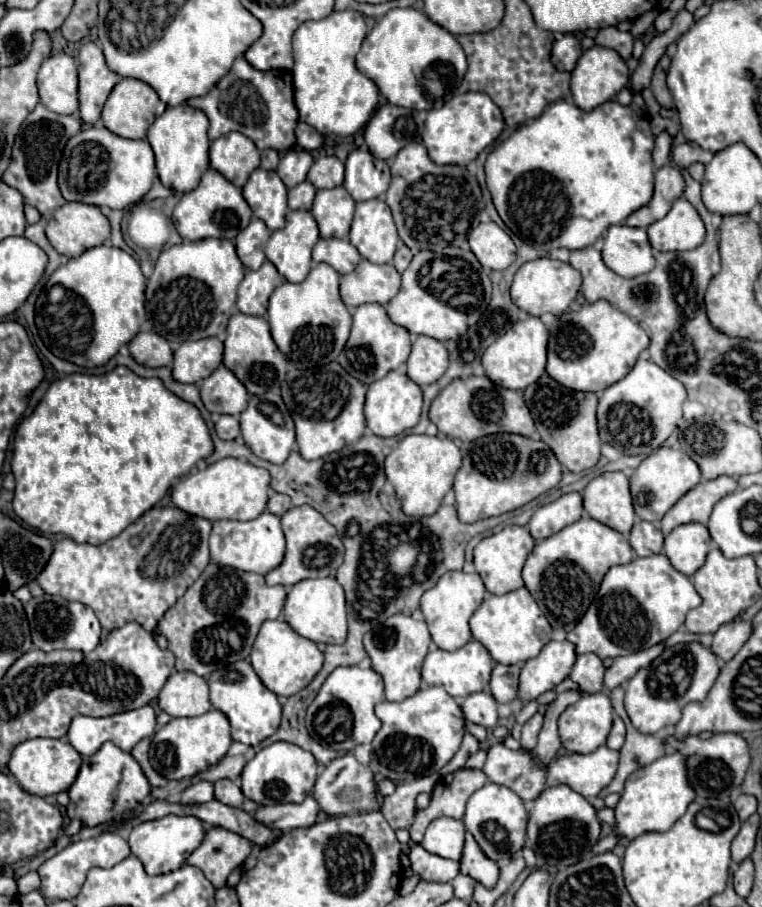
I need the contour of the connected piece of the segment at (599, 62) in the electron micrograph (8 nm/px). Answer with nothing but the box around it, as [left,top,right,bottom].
[571,46,629,110]

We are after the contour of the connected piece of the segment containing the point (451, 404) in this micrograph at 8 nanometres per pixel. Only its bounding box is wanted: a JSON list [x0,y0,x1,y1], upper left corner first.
[429,376,535,442]

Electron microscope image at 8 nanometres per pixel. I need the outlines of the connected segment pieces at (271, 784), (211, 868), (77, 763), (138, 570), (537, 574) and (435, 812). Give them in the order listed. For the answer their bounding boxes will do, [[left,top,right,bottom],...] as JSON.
[[241,742,317,806],[187,826,251,888],[9,738,81,796],[37,506,211,632],[523,516,633,632],[409,768,487,842]]

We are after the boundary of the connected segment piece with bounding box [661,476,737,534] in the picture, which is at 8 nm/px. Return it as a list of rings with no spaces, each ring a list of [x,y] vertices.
[[[719,476],[715,480],[703,480],[693,490],[689,490],[683,498],[679,498],[679,502],[663,516],[661,520],[663,534],[669,534],[673,528],[687,522],[707,524],[713,506],[735,490],[737,490],[737,480],[733,476]]]

